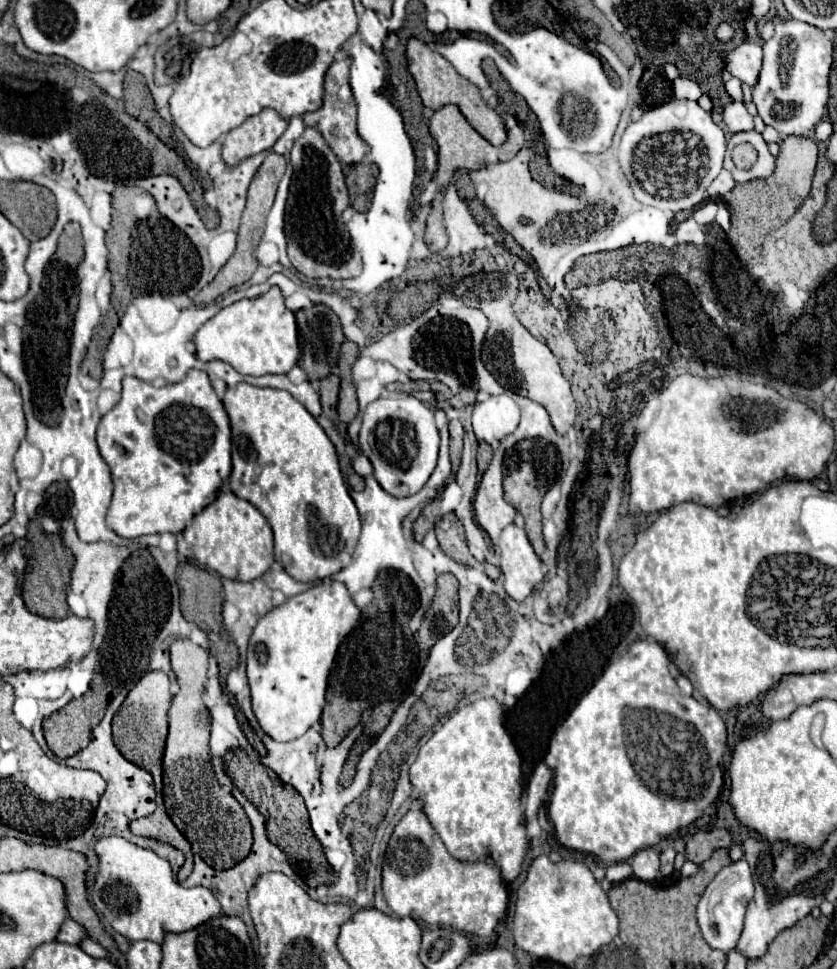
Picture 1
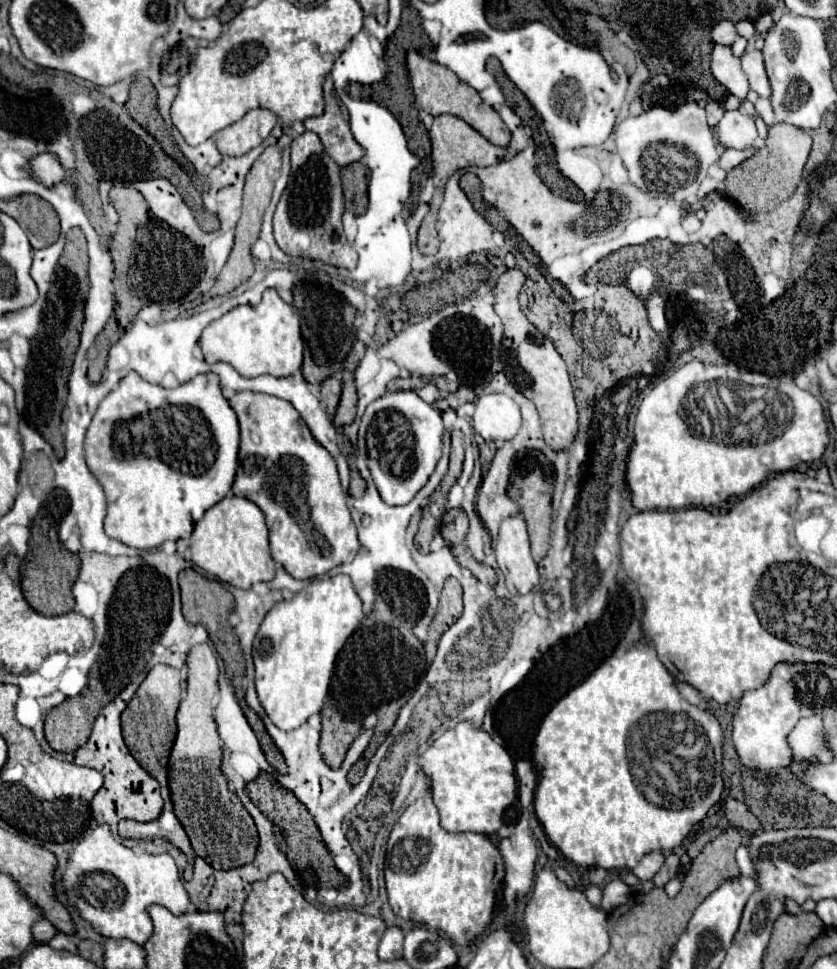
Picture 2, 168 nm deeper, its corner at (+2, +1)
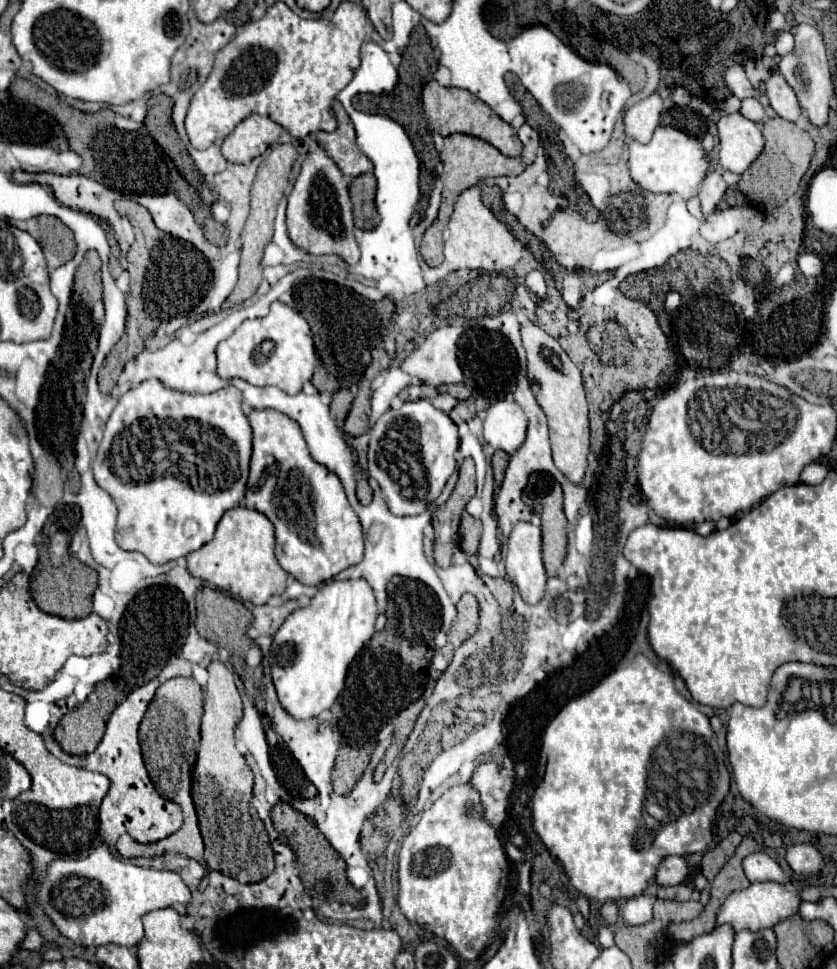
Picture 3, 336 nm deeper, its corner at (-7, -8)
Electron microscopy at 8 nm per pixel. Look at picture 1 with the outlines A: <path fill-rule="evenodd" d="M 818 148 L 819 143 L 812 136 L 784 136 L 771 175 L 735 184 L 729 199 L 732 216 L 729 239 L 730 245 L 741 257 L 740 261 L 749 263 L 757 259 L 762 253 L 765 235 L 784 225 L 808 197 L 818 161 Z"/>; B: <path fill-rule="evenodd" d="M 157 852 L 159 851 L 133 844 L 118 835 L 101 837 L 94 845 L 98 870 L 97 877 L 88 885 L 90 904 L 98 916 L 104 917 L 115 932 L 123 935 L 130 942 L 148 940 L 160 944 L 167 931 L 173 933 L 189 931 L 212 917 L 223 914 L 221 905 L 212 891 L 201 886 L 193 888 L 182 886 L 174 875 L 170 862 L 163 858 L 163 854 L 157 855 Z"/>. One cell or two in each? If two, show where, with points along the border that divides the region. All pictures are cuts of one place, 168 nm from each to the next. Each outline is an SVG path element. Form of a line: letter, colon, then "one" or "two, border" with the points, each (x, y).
A: one
B: one

